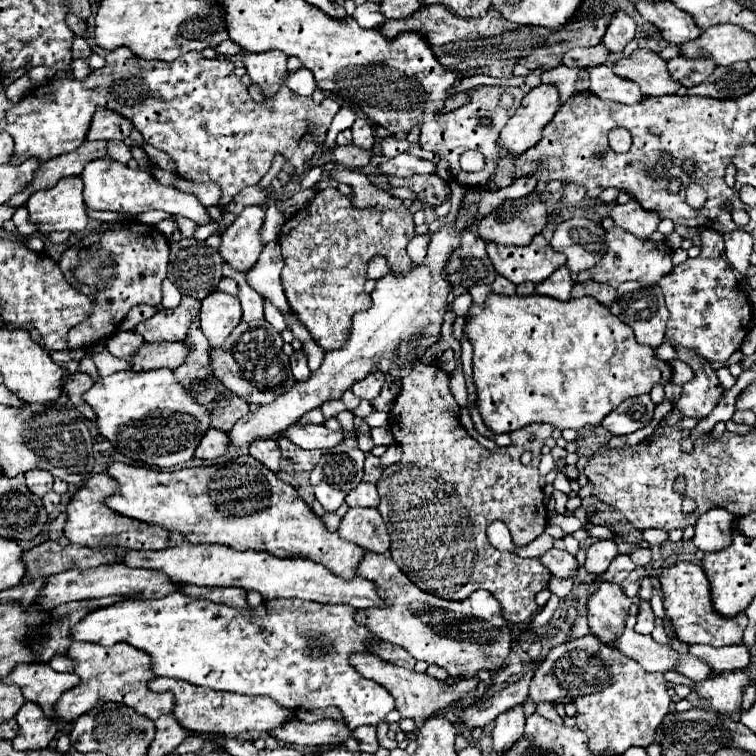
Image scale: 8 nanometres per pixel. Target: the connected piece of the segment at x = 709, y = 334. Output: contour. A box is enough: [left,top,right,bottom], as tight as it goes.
[659,257,751,363]

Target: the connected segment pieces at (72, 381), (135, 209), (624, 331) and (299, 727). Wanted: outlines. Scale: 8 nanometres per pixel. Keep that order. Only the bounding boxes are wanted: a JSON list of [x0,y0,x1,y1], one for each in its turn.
[[63,371,95,421],[81,157,213,225],[465,293,673,433],[271,719,353,747]]

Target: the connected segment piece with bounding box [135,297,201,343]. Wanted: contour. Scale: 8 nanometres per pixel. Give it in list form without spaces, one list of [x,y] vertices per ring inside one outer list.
[[[183,297],[179,307],[157,311],[151,319],[141,321],[135,331],[141,333],[147,343],[185,339],[191,321],[199,315],[199,307],[201,301],[197,297]]]

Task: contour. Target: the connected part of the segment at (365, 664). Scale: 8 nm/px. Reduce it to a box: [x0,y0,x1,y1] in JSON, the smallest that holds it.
[351,655,481,723]

